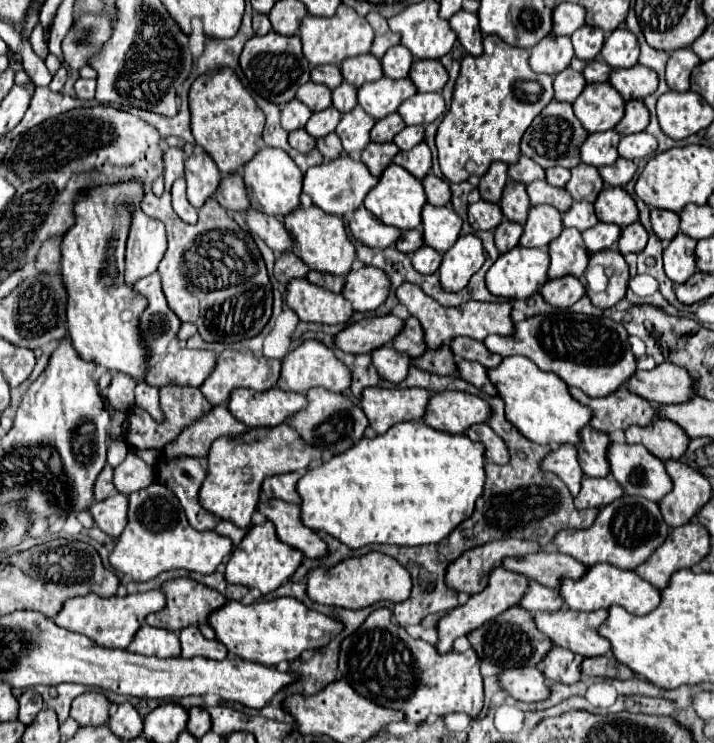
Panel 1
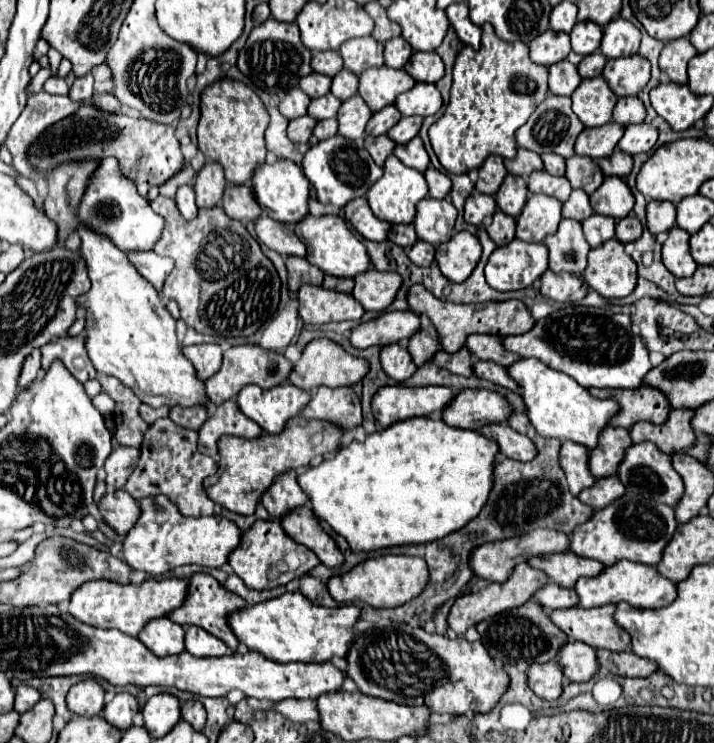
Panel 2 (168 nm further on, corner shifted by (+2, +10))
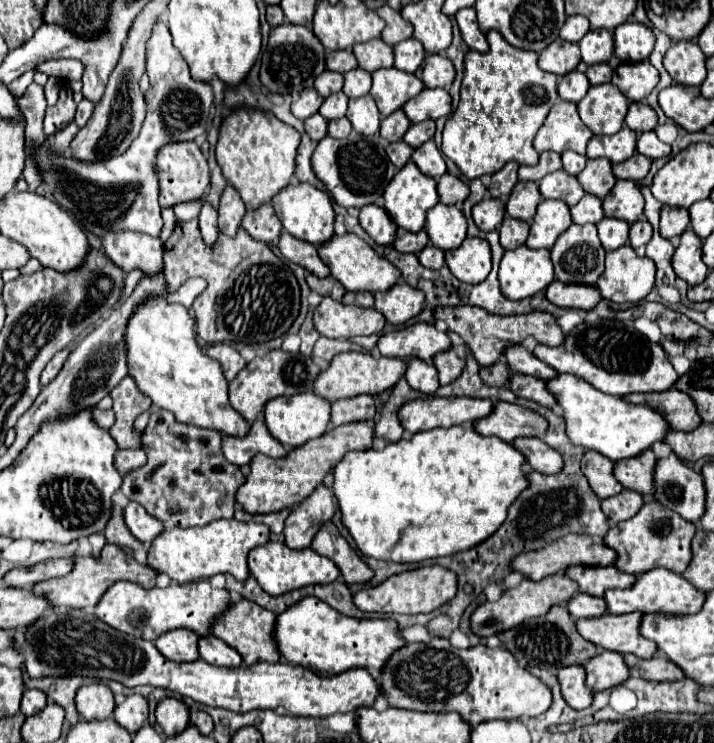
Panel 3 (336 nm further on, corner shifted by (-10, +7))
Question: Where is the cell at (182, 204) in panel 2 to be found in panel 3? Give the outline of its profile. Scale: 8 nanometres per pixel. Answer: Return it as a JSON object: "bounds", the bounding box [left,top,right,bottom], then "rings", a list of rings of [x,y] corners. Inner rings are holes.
{"bounds":[198,202,220,246],"rings":[[[204,202],[198,220],[200,220],[202,238],[206,240],[208,246],[214,246],[216,240],[218,240],[218,234],[220,234],[220,230],[218,230],[218,212],[208,202]]]}

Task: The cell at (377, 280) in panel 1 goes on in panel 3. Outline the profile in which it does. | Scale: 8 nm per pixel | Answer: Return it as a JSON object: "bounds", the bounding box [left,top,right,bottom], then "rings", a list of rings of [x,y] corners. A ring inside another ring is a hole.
{"bounds":[376,282,424,326],"rings":[[[404,282],[396,284],[388,292],[376,292],[376,310],[386,316],[394,326],[406,324],[410,318],[418,316],[424,308],[424,294]]]}

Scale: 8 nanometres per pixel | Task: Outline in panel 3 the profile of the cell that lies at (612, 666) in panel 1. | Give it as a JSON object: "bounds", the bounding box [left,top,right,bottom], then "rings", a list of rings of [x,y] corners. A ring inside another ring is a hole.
{"bounds":[624,654,686,682],"rings":[[[632,654],[624,656],[628,668],[632,672],[636,672],[640,678],[644,680],[654,680],[654,682],[664,682],[664,680],[682,680],[686,674],[672,664],[672,660],[668,660],[664,654],[656,654],[654,658],[636,658]]]}

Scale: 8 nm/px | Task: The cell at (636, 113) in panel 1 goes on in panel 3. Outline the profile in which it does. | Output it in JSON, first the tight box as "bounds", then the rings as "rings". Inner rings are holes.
{"bounds":[624,102,658,134],"rings":[[[634,102],[634,104],[630,104],[624,122],[626,122],[626,126],[632,128],[636,134],[642,134],[642,132],[654,130],[658,118],[656,118],[656,112],[654,112],[646,102]]]}

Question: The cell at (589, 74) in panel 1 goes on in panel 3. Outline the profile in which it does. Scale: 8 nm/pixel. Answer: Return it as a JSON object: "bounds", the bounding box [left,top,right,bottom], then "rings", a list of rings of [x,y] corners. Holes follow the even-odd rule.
{"bounds":[586,64,614,86],"rings":[[[594,64],[594,66],[588,66],[586,76],[588,76],[590,84],[596,86],[596,84],[606,84],[606,82],[610,82],[612,72],[614,72],[614,70],[612,70],[608,64]]]}

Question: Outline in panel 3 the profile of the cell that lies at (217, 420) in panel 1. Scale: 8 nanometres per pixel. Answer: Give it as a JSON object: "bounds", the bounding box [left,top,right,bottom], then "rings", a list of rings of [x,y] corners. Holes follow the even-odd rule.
{"bounds":[222,420,288,466],"rings":[[[256,420],[250,426],[248,436],[244,436],[244,438],[234,438],[234,436],[224,438],[222,448],[224,448],[226,460],[236,466],[248,466],[252,456],[256,456],[260,452],[270,458],[284,458],[288,454],[284,450],[284,446],[274,436],[270,436],[270,432],[262,420]]]}

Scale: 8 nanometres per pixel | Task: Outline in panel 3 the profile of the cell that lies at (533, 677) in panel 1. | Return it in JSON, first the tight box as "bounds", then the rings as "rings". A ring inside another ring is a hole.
{"bounds":[558,666,594,710],"rings":[[[566,666],[558,672],[558,680],[562,686],[564,700],[574,708],[574,710],[584,710],[592,706],[594,692],[586,686],[586,672],[584,666]]]}

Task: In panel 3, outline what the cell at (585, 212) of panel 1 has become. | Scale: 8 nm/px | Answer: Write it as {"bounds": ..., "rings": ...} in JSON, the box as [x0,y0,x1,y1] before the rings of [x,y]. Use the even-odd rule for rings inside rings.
{"bounds":[570,194,604,224],"rings":[[[584,194],[582,200],[570,208],[572,212],[572,222],[574,224],[598,224],[604,218],[604,210],[602,210],[602,200],[592,196],[592,194]]]}

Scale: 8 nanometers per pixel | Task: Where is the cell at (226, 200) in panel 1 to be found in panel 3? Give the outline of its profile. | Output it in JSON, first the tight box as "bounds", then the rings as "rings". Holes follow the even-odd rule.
{"bounds":[242,204,282,244],"rings":[[[264,204],[258,210],[248,208],[244,220],[242,220],[242,228],[258,242],[264,244],[272,244],[278,242],[280,234],[282,234],[282,224],[272,208],[272,204]]]}

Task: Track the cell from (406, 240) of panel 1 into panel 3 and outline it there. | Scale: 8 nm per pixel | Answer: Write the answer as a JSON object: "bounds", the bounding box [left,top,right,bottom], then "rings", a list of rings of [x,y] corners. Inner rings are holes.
{"bounds":[394,228,428,254],"rings":[[[398,228],[398,232],[396,232],[394,248],[396,248],[398,252],[418,254],[426,244],[428,244],[428,236],[426,236],[424,230],[420,230],[420,232],[406,232],[406,230]]]}

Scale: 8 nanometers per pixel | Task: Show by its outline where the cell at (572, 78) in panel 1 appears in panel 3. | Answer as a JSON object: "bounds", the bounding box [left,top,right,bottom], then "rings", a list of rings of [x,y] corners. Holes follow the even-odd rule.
{"bounds":[558,70,590,104],"rings":[[[578,70],[566,74],[558,80],[558,94],[566,102],[574,102],[574,104],[580,102],[584,98],[584,94],[588,92],[588,88],[590,88],[590,82],[588,82],[586,74],[582,74]]]}

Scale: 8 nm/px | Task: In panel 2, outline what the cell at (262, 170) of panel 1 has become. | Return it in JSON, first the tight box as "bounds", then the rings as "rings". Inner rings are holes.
{"bounds":[252,159,310,223],"rings":[[[276,159],[274,163],[260,165],[260,169],[256,169],[256,173],[252,175],[252,187],[254,187],[256,201],[260,203],[264,213],[276,221],[298,223],[308,213],[310,183],[302,173],[302,167],[298,167],[294,161]]]}

